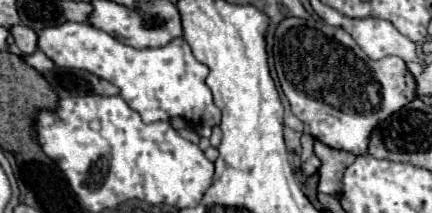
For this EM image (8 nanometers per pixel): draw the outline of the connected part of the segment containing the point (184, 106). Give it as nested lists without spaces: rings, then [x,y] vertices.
[[[64,23],[44,29],[38,37],[38,47],[58,67],[82,69],[114,83],[120,89],[122,99],[140,113],[144,123],[164,121],[170,117],[184,117],[194,125],[208,127],[216,127],[220,123],[222,113],[214,105],[212,91],[204,83],[208,67],[196,61],[182,37],[170,41],[166,47],[134,49],[90,23]]]

